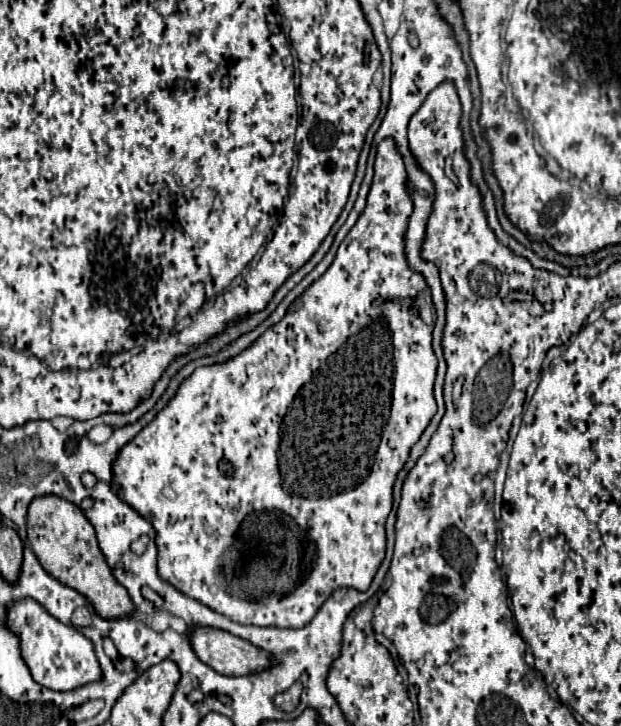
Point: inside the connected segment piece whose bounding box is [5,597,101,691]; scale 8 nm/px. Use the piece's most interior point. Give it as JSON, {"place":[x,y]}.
{"place":[59,657]}

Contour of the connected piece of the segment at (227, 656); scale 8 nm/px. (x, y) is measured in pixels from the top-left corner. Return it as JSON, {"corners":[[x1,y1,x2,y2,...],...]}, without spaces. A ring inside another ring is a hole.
{"corners":[[195,627,191,633,195,655,221,675,247,675,269,667,269,655,249,641,213,627]]}

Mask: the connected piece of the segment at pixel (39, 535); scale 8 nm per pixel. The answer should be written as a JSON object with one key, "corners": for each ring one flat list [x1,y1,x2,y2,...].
{"corners":[[57,495,35,497,27,511,27,541,45,571,61,583,83,593,101,617,117,619,135,611,127,591,115,581,111,569,105,563,93,525,85,519,83,511,75,503]]}

